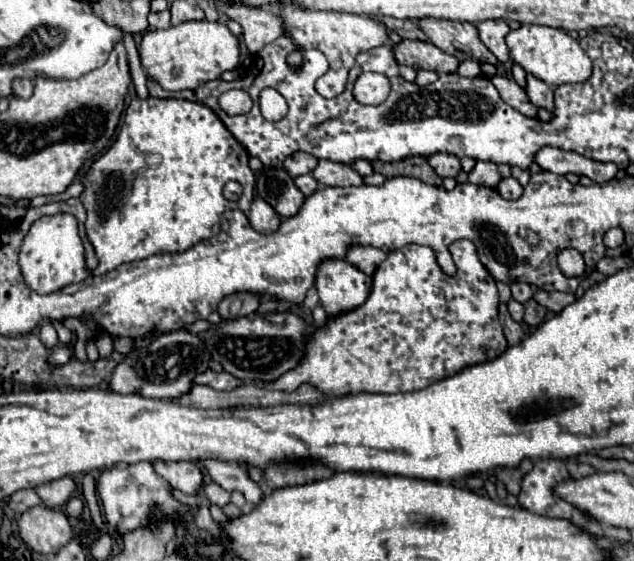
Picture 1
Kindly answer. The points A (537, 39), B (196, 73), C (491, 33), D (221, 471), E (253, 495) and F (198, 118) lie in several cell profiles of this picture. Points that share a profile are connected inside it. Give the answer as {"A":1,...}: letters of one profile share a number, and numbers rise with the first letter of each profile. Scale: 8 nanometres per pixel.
{"A":1,"B":2,"C":3,"D":4,"E":4,"F":5}

